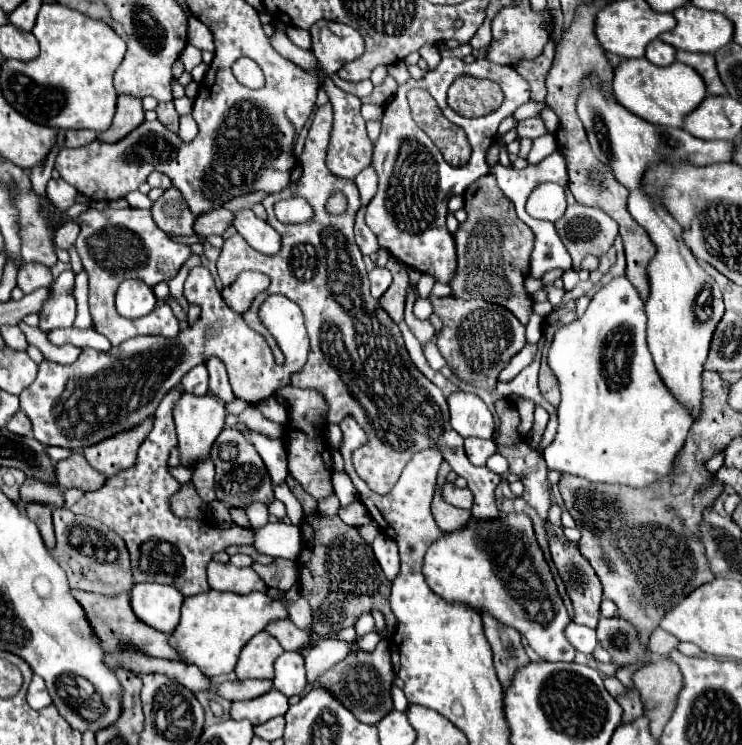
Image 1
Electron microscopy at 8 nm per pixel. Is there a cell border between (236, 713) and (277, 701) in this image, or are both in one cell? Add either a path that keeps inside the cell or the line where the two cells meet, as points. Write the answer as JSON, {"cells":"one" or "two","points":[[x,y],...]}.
{"cells":"one","points":[[257,710]]}

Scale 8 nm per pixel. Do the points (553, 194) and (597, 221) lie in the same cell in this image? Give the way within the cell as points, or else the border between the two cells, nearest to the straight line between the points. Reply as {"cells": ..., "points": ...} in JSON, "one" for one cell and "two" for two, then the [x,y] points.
{"cells":"two","points":[[554,223],[557,220],[559,220],[559,218],[561,218],[561,216],[565,213],[567,207],[564,186]]}

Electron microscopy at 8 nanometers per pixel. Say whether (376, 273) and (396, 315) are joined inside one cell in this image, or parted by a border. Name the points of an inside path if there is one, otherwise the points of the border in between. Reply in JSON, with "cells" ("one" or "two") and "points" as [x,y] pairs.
{"cells":"two","points":[[378,299],[381,298],[381,296],[389,289],[389,286],[392,282],[392,274],[387,268],[385,268]]}

